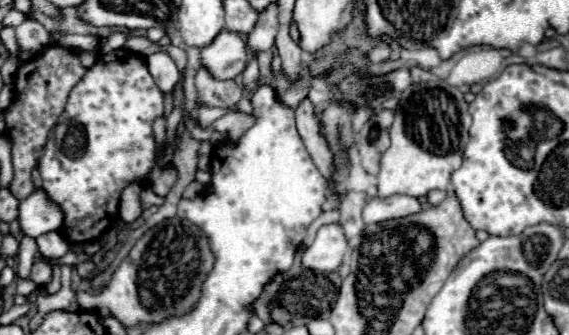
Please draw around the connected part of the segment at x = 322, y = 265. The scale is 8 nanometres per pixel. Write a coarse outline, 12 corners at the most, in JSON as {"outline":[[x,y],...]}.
{"outline":[[339,223],[323,225],[301,265],[337,271],[347,239]]}

